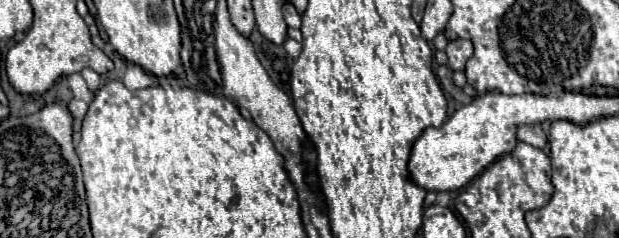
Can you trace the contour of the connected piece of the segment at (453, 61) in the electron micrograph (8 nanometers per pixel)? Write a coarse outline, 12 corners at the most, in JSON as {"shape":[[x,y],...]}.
{"shape":[[452,40],[446,46],[448,66],[464,70],[472,54],[470,40]]}

